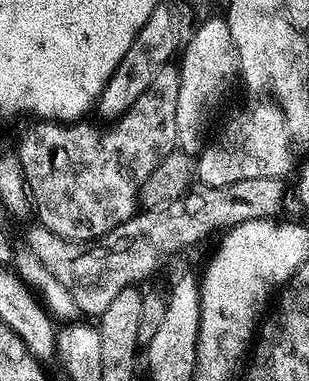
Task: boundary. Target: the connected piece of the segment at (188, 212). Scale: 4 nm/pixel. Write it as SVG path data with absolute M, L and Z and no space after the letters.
M247 178L244 182L231 182L231 186L207 186L197 182L187 194L183 194L183 198L179 198L179 202L171 202L171 206L163 206L163 210L138 211L115 230L111 230L99 240L92 241L88 247L76 240L64 240L61 236L56 236L39 222L34 223L34 228L26 230L23 240L39 254L39 259L47 266L47 270L67 288L71 298L74 299L76 311L81 314L90 312L93 315L90 317L100 318L116 295L128 288L140 285L140 280L155 275L160 270L161 264L167 263L176 252L195 247L200 240L207 239L212 232L220 233L222 230L239 226L243 222L276 217L278 215L276 212L285 196L283 185L281 180L275 178Z

